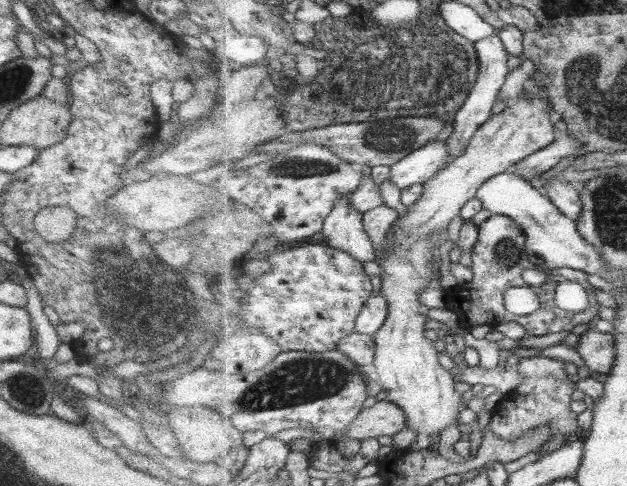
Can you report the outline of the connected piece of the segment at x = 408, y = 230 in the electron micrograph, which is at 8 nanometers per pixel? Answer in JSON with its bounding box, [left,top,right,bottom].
[373,90,557,451]

